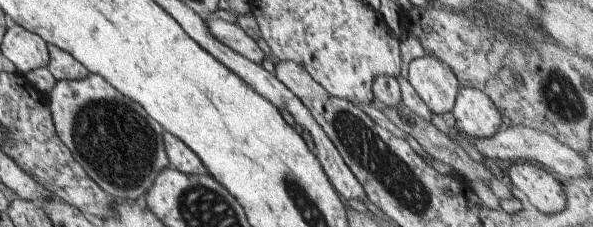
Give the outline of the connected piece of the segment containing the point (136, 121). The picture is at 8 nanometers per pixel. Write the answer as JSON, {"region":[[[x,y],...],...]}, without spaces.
{"region":[[[89,74],[80,80],[58,80],[48,97],[58,137],[70,149],[74,160],[80,163],[88,177],[116,202],[133,201],[141,195],[146,195],[158,173],[169,167],[162,137],[165,130],[155,123],[138,103],[116,91],[100,75]]]}

